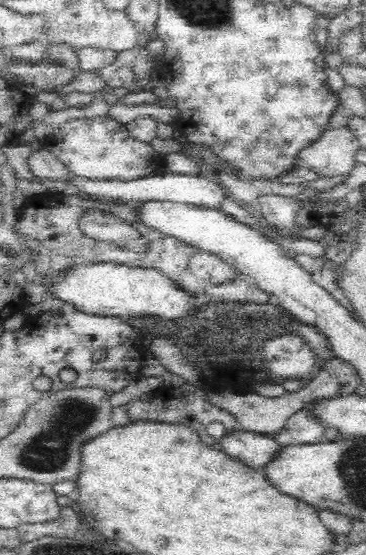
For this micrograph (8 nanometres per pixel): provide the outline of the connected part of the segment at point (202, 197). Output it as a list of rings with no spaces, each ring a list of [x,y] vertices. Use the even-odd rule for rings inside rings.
[[[69,174],[63,181],[69,182],[80,192],[80,196],[97,198],[98,200],[119,200],[129,204],[137,204],[149,200],[171,201],[182,204],[191,204],[207,208],[220,210],[220,203],[225,199],[222,186],[213,181],[209,181],[198,175],[185,174],[164,174],[149,175],[135,180],[103,180],[99,178],[85,178]]]

